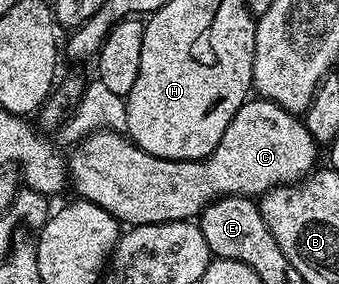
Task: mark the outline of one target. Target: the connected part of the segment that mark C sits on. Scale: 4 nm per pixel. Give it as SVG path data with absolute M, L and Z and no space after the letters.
M251 97L247 99L246 104L242 106L236 113L236 117L232 117L232 121L228 125L228 129L224 129L224 137L220 137L220 145L216 145L216 149L207 159L165 159L164 157L152 157L152 153L144 153L144 149L140 149L130 140L123 132L98 130L91 132L86 138L79 140L74 144L68 155L68 179L74 187L79 191L81 198L88 203L100 205L100 209L104 209L108 214L117 219L119 224L129 225L130 227L139 227L140 225L152 225L153 223L167 223L168 221L180 221L181 219L190 221L202 214L205 209L215 199L220 199L224 195L244 195L247 197L261 197L267 191L271 191L273 187L285 187L287 185L297 184L306 178L315 170L314 162L318 159L319 144L315 143L312 133L308 133L305 122L295 112L285 111L280 105L276 105L272 101L261 97Z

